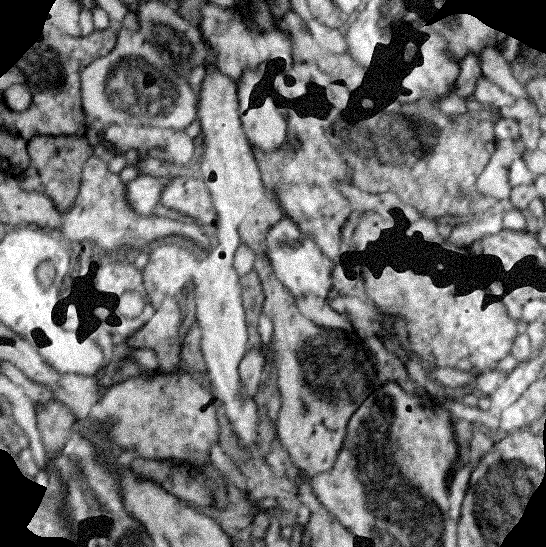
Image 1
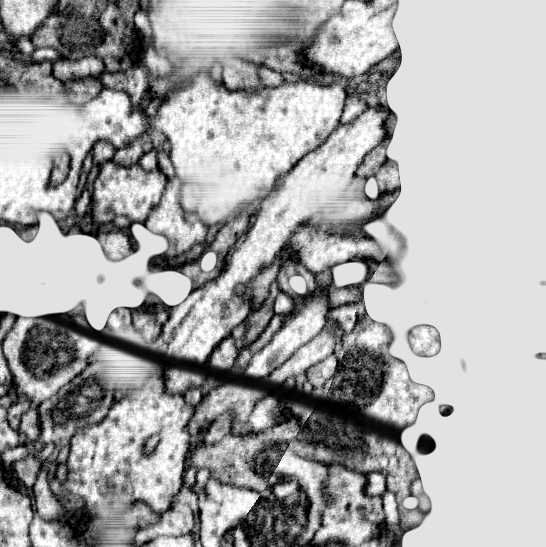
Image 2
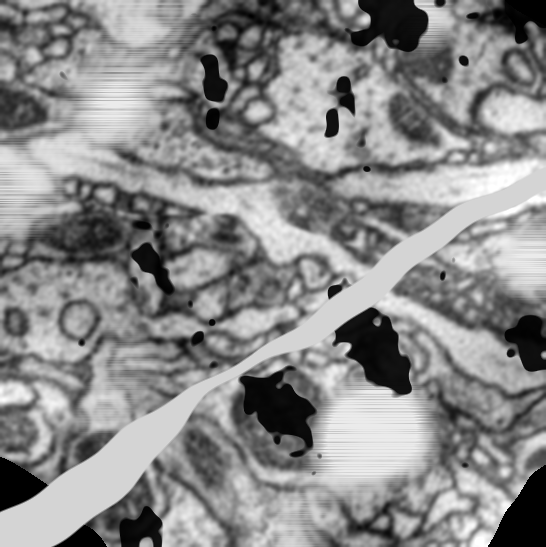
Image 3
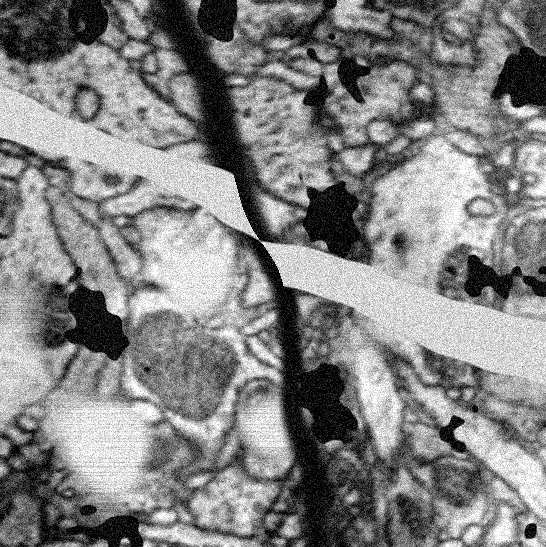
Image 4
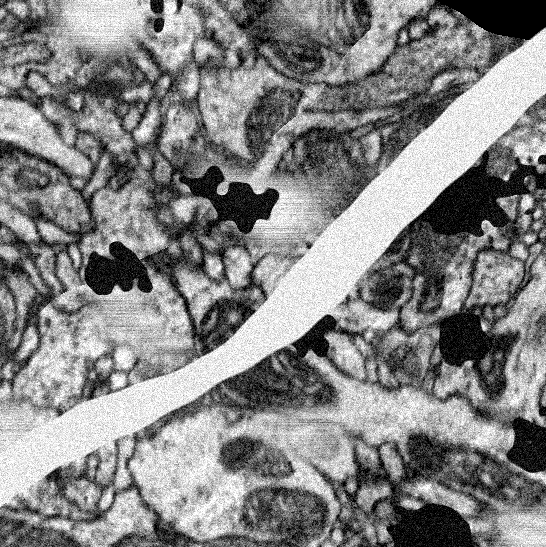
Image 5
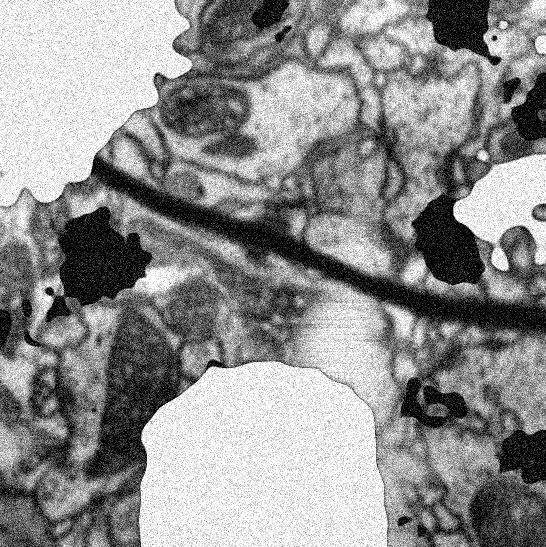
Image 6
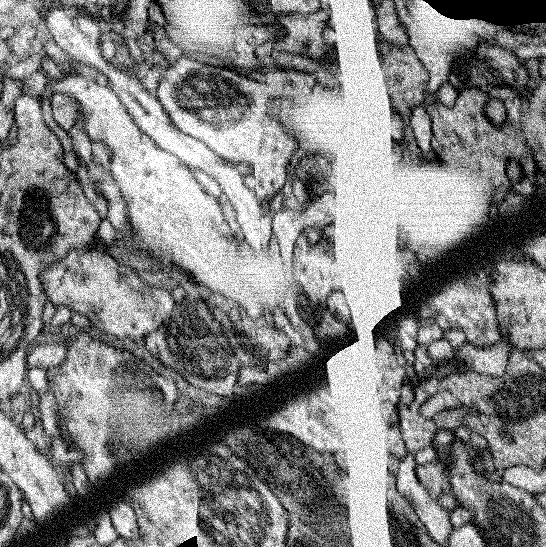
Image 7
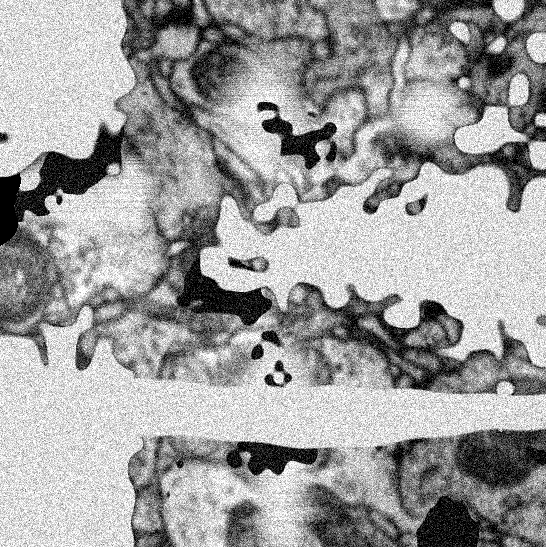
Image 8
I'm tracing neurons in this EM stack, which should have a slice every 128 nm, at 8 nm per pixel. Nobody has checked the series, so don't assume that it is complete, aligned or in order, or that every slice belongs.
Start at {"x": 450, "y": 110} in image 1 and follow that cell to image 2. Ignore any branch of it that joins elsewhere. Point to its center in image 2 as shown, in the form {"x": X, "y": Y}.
{"x": 377, "y": 484}

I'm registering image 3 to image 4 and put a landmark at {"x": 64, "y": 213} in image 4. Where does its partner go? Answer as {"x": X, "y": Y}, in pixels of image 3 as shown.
{"x": 72, "y": 383}

